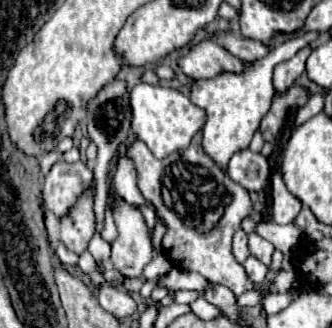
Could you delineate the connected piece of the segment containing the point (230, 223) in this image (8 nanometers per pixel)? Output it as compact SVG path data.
M201 132L193 136L189 148L173 152L163 160L157 160L141 140L129 146L129 156L137 168L137 186L141 194L155 204L157 214L167 224L163 248L169 260L177 268L199 272L209 282L231 288L235 296L251 290L255 284L231 254L231 238L241 228L241 220L253 210L249 192L241 184L233 182L203 152Z

